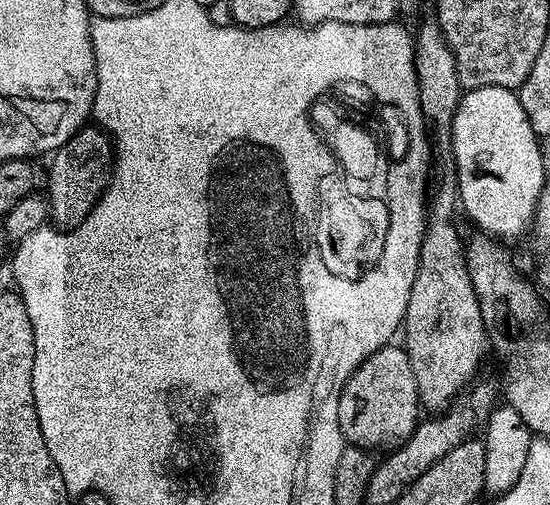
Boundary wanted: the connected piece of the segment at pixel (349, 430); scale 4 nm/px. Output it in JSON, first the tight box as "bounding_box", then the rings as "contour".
{"bounding_box":[339,345,423,449],"contour":[[[386,345],[371,353],[359,369],[345,383],[339,397],[339,425],[346,444],[354,447],[374,449],[373,447],[385,447],[384,449],[396,449],[409,440],[411,433],[417,428],[419,416],[423,408],[421,398],[417,395],[415,385],[415,373],[411,373],[411,361],[407,357],[404,346]]]}

